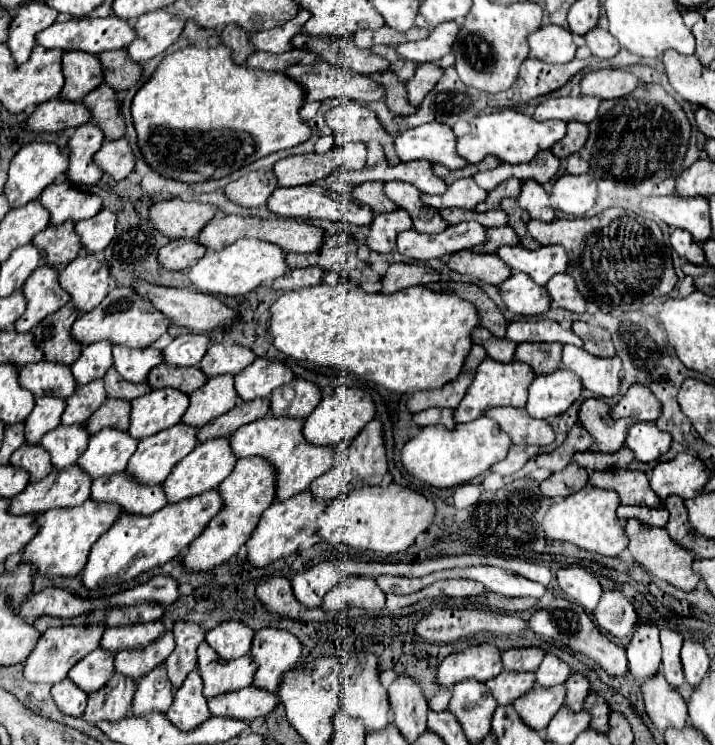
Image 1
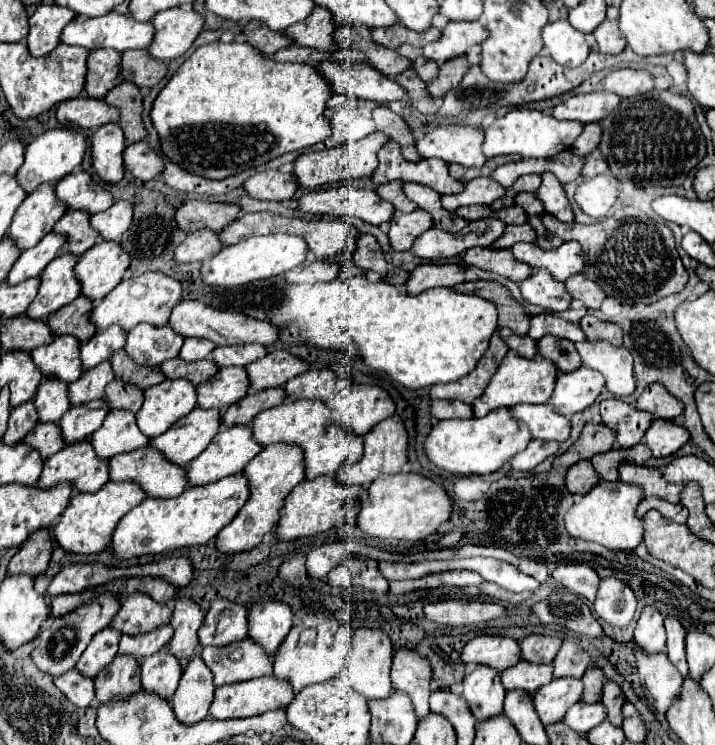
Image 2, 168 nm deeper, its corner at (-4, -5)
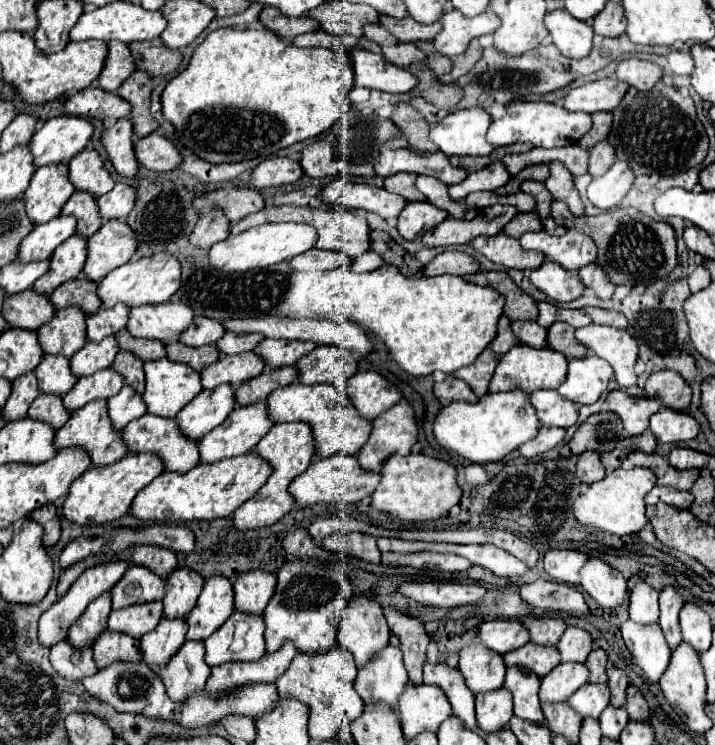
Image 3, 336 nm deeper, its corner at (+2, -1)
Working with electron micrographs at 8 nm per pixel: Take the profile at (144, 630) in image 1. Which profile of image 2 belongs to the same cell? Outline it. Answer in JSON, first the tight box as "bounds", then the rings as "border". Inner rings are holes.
{"bounds":[111,593,171,635],"border":[[[131,593],[121,603],[119,613],[111,621],[115,629],[127,635],[139,635],[147,633],[159,625],[169,623],[171,609],[167,605],[161,605],[153,601],[147,593]]]}

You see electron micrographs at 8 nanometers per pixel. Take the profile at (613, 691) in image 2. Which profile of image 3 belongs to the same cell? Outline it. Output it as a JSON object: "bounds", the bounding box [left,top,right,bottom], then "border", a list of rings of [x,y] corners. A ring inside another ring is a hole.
{"bounds":[607,665,629,707],"border":[[[609,665],[607,677],[609,677],[607,685],[609,685],[609,689],[611,689],[611,705],[613,705],[613,707],[623,707],[623,705],[625,705],[625,689],[627,689],[627,685],[629,685],[629,683],[627,683],[627,675],[625,675],[621,669]]]}

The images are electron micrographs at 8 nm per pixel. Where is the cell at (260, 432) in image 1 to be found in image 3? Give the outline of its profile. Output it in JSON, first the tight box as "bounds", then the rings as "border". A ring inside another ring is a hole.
{"bounds":[267,381,371,459],"border":[[[295,381],[283,389],[277,389],[267,397],[267,415],[273,423],[303,421],[311,425],[315,439],[315,459],[323,459],[333,453],[357,455],[371,433],[371,421],[359,417],[347,395],[343,395],[343,403],[339,403],[339,395],[331,385],[301,385]]]}

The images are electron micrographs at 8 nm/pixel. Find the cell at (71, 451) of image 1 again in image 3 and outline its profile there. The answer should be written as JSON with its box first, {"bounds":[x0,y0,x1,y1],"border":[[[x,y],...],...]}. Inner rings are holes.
{"bounds":[63,369,123,413],"border":[[[113,369],[97,371],[95,375],[81,377],[75,383],[75,387],[63,397],[63,405],[69,413],[75,413],[75,409],[81,409],[91,401],[109,399],[117,395],[121,387],[123,387],[123,379]]]}

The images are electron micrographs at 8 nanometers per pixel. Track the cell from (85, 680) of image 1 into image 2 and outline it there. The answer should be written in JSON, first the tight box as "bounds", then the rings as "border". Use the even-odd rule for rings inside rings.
{"bounds":[77,625,119,677],"border":[[[111,625],[95,633],[87,649],[83,651],[81,659],[77,661],[77,669],[85,673],[87,677],[95,677],[99,669],[107,667],[111,659],[117,655],[117,645],[119,645],[119,631],[113,629]]]}

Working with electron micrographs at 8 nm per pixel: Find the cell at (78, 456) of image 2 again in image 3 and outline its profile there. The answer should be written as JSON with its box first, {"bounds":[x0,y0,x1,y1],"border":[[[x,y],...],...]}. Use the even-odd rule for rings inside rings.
{"bounds":[55,401,127,467],"border":[[[91,401],[89,405],[85,405],[83,409],[75,411],[73,417],[57,431],[55,435],[55,449],[69,449],[69,447],[81,447],[87,449],[89,459],[91,459],[91,467],[105,467],[109,463],[119,461],[121,457],[125,457],[127,449],[123,445],[121,433],[115,431],[109,423],[107,417],[107,401]]]}

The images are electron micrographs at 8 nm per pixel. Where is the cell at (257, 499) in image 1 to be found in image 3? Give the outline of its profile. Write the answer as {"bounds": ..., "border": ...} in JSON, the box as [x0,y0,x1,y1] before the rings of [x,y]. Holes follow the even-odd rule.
{"bounds":[233,423,315,529],"border":[[[277,423],[271,427],[271,431],[259,441],[255,447],[255,455],[259,455],[263,461],[267,461],[273,469],[267,483],[259,489],[255,497],[245,501],[235,513],[233,513],[233,527],[235,529],[261,529],[277,523],[293,509],[293,497],[289,495],[287,487],[289,483],[305,471],[305,467],[311,463],[315,455],[315,443],[313,435],[307,423]]]}

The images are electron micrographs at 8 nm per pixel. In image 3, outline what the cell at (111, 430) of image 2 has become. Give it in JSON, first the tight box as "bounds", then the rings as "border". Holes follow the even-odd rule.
{"bounds":[107,385,145,431],"border":[[[123,385],[123,389],[107,401],[107,413],[113,429],[121,431],[129,421],[145,413],[145,403],[141,401],[141,395],[137,395],[129,385]]]}

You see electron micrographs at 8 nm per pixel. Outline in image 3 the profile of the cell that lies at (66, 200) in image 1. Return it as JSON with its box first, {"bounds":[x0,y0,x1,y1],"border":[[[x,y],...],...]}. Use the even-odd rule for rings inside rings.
{"bounds":[69,149,113,199],"border":[[[85,149],[69,163],[69,181],[75,185],[77,191],[87,191],[95,199],[109,193],[113,189],[113,179],[103,169],[103,161],[97,151]]]}

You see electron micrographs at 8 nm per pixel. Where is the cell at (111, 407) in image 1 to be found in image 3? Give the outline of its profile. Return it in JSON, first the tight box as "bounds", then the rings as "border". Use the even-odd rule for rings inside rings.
{"bounds":[113,351,145,395],"border":[[[119,351],[117,357],[115,357],[115,363],[113,363],[113,371],[117,371],[123,377],[125,385],[133,387],[135,393],[139,393],[139,395],[143,393],[145,377],[143,377],[143,363],[141,363],[141,359],[137,361],[135,355],[131,355],[127,351]]]}

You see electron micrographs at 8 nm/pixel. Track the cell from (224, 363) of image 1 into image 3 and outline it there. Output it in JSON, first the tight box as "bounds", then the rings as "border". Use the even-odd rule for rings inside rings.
{"bounds":[217,333,261,355],"border":[[[225,333],[221,341],[217,341],[217,349],[221,355],[237,355],[245,351],[253,351],[255,345],[261,341],[261,333],[247,333],[247,335],[237,335],[237,333]]]}

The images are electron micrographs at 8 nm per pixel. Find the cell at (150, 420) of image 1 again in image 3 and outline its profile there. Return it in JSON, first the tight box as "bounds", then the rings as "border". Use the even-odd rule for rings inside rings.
{"bounds":[143,359,199,419],"border":[[[161,359],[145,365],[143,401],[147,405],[147,413],[173,419],[199,391],[199,373],[185,363],[177,365]]]}

